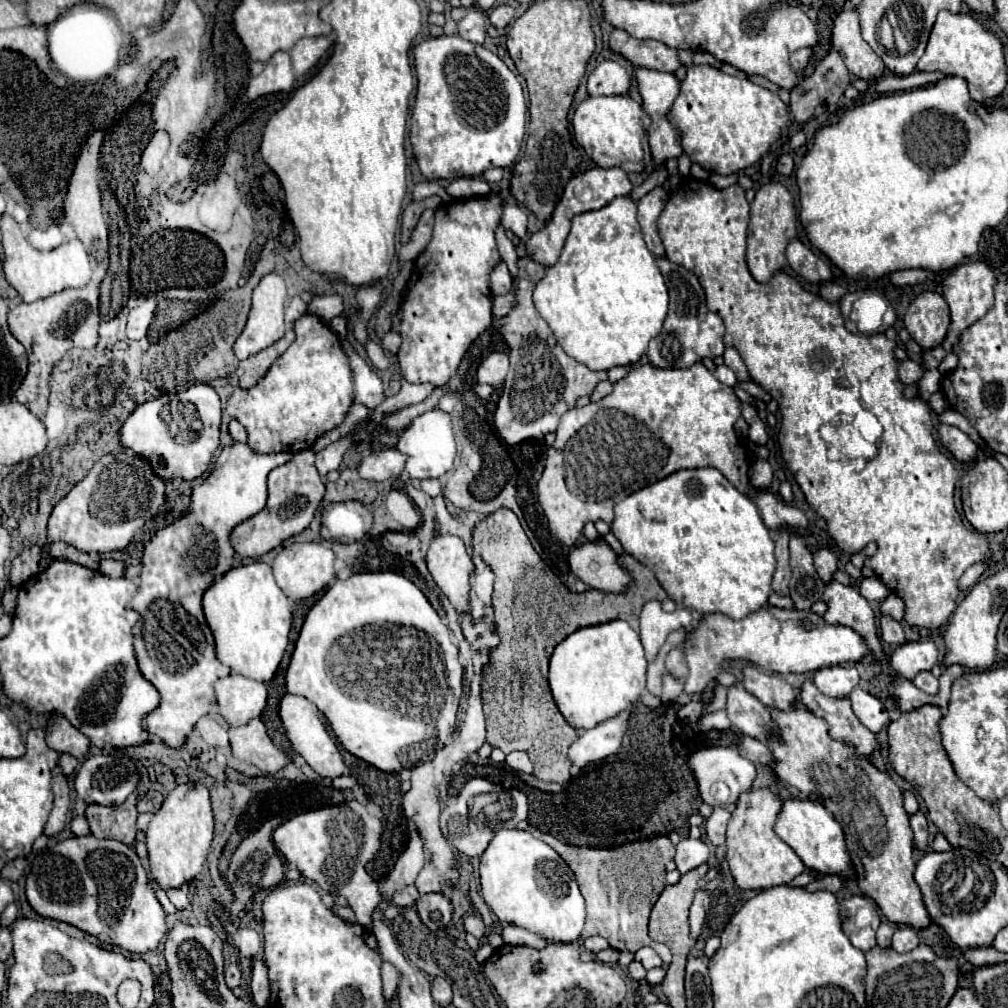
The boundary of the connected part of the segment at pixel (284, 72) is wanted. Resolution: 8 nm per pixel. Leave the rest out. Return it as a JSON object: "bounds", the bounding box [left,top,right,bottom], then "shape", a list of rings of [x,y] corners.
{"bounds":[246,51,295,99],"shape":[[[277,51],[269,61],[254,62],[250,65],[246,95],[249,99],[257,99],[269,93],[291,91],[293,83],[295,83],[295,75],[289,53]]]}

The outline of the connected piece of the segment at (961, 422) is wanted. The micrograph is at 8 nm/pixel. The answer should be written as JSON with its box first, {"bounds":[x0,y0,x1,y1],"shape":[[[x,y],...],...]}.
{"bounds":[937,409,985,447],"shape":[[[947,409],[947,411],[943,411],[941,415],[937,415],[937,419],[939,419],[939,423],[947,423],[947,425],[959,427],[959,429],[965,431],[975,443],[979,443],[981,447],[985,447],[985,443],[983,443],[983,439],[979,437],[979,433],[969,425],[969,421],[967,421],[961,413],[957,413],[957,411],[953,411],[953,409]]]}

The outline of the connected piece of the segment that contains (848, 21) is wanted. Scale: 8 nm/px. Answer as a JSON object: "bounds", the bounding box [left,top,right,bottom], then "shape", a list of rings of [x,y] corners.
{"bounds":[831,7,885,81],"shape":[[[847,7],[835,17],[831,43],[855,77],[863,81],[877,81],[883,75],[885,65],[881,57],[863,41],[855,9]]]}

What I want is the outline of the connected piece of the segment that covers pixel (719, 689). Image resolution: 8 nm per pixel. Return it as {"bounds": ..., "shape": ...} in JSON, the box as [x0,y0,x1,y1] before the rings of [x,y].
{"bounds":[703,685,727,713],"shape":[[[717,685],[715,687],[715,695],[713,695],[713,699],[711,699],[711,703],[703,709],[703,713],[707,713],[707,711],[717,711],[717,709],[723,709],[725,707],[725,703],[727,703],[727,687],[723,687],[723,685]]]}

